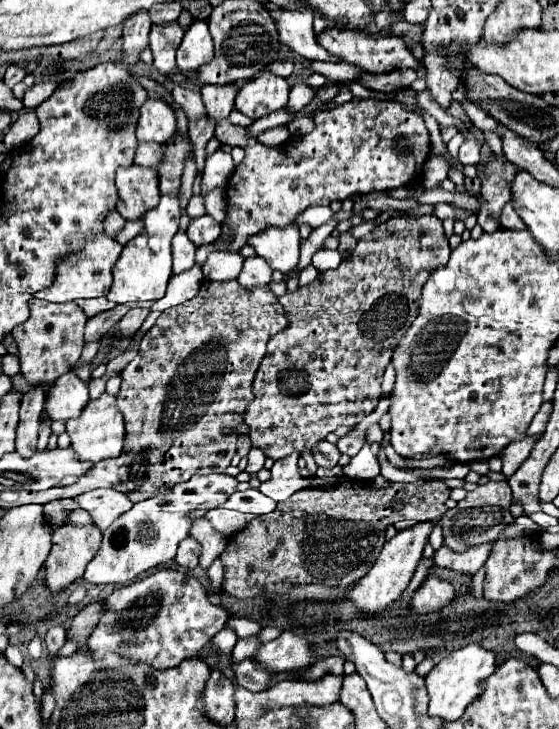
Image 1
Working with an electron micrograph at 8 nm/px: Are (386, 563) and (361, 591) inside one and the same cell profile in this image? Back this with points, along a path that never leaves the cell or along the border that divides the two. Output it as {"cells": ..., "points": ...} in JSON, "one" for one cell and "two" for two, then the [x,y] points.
{"cells":"one","points":[[373,576]]}

